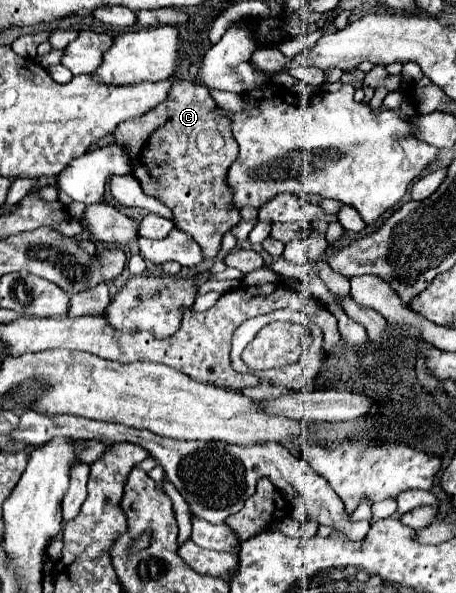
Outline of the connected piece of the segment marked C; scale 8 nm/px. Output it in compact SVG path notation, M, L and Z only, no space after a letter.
M178 79L178 85L170 89L170 101L162 101L158 109L152 109L134 121L122 121L114 133L114 139L126 145L132 175L140 181L144 193L158 197L166 207L170 207L174 213L174 225L196 239L202 247L204 259L214 259L220 251L224 233L240 221L240 213L232 207L230 189L226 185L226 171L238 155L238 143L230 133L230 121L216 113L216 103L212 101L210 91L202 85Z

